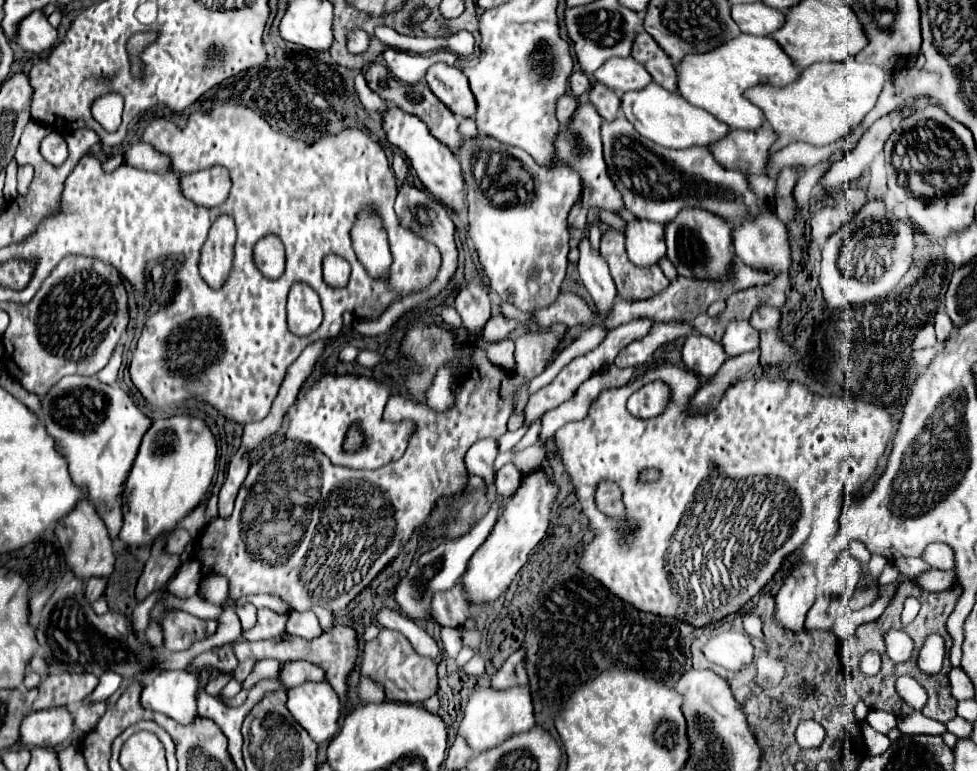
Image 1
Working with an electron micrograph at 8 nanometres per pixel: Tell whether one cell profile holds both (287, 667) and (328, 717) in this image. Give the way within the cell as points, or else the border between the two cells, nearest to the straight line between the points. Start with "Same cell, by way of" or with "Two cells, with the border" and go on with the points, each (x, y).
Two cells, with the border (286, 690), (298, 687), (300, 686), (300, 684), (305, 684), (309, 681), (319, 682), (324, 681), (326, 679)

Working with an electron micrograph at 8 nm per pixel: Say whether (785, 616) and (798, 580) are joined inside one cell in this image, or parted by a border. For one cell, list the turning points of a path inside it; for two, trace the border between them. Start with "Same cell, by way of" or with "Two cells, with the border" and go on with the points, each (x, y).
Same cell, by way of (792, 606)

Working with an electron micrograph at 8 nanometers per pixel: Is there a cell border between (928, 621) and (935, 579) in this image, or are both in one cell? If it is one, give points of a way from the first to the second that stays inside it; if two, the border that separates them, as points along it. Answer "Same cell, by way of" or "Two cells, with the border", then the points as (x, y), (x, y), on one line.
Two cells, with the border (915, 580), (921, 588), (929, 592), (944, 592), (944, 590), (949, 590), (955, 585)

